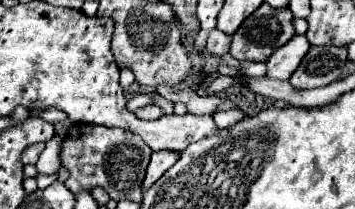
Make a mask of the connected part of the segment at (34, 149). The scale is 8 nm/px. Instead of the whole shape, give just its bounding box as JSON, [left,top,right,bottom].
[22,144,44,164]

